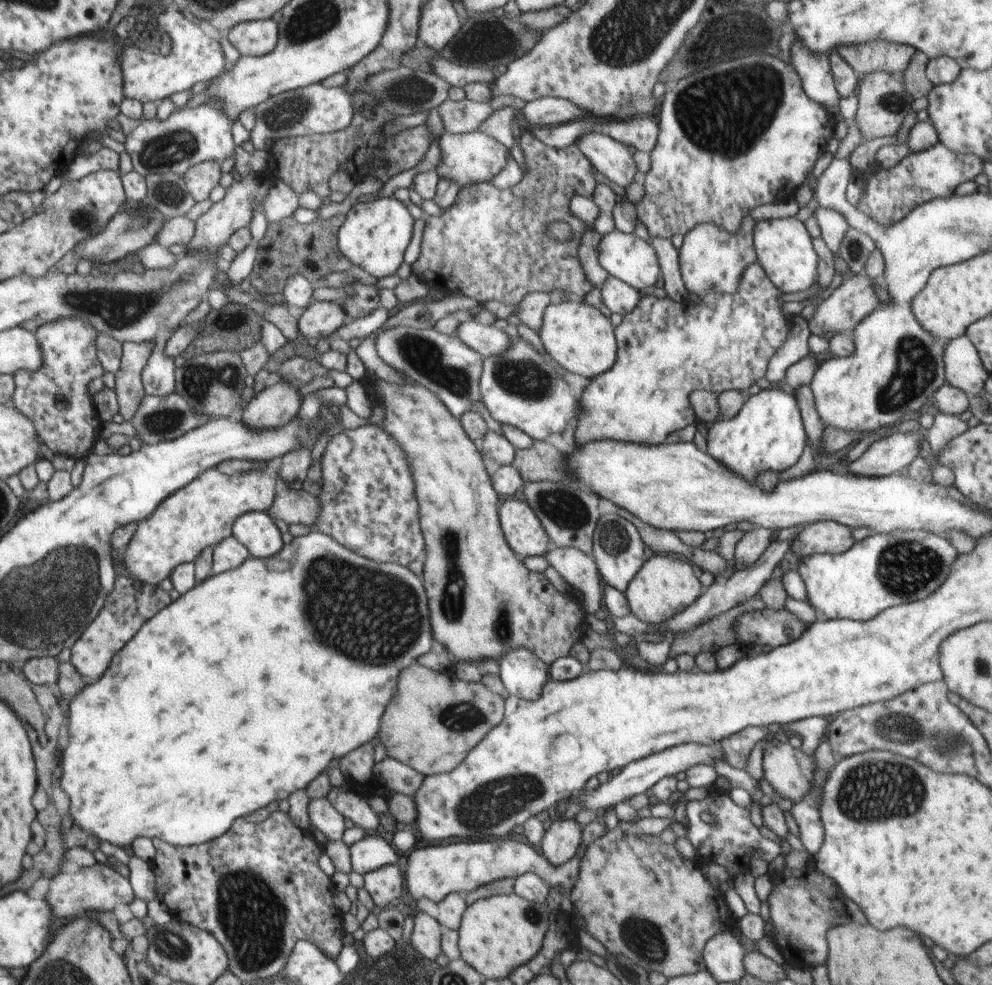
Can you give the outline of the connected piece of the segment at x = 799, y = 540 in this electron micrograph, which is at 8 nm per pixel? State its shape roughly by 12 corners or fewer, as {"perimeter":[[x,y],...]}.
{"perimeter":[[834,521],[804,525],[790,546],[800,560],[839,554],[853,529]]}

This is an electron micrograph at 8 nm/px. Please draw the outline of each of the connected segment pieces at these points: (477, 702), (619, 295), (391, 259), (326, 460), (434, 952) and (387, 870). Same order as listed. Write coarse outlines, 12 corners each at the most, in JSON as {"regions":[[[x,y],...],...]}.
{"regions":[[[454,668],[400,672],[381,718],[387,757],[454,770],[505,700]],[[616,276],[599,288],[612,313],[628,314],[640,291]],[[394,196],[355,203],[338,232],[352,265],[397,274],[414,219]],[[379,424],[321,458],[315,529],[382,563],[424,555],[406,452]],[[414,914],[411,946],[426,959],[442,953],[441,925]],[[398,865],[364,875],[374,905],[397,904],[404,888]]]}

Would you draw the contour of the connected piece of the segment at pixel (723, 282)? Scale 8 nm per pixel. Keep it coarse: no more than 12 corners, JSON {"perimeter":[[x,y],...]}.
{"perimeter":[[698,224],[684,236],[688,293],[734,294],[757,263],[754,228]]}

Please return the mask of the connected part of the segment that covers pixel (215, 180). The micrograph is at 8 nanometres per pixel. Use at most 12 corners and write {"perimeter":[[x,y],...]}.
{"perimeter":[[202,162],[183,175],[195,203],[219,186],[221,162]]}

